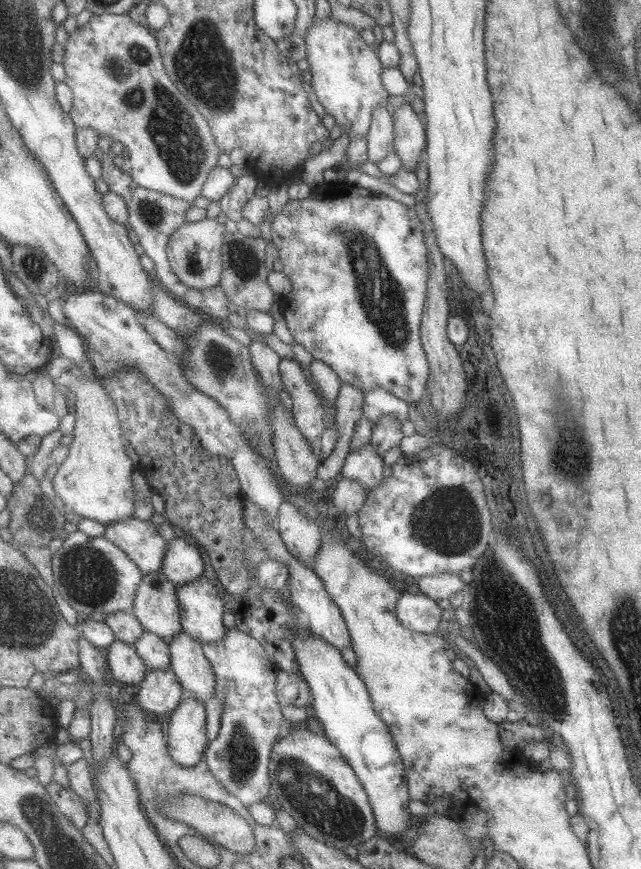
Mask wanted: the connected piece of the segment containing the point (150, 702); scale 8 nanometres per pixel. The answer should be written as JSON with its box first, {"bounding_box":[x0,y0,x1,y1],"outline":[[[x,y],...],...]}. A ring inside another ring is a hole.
{"bounding_box":[136,668,188,715],"outline":[[[172,668],[151,669],[145,678],[138,686],[136,698],[139,705],[155,715],[172,715],[188,694]]]}

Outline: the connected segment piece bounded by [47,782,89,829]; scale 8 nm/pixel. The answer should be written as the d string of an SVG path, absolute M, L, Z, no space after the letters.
M57 782L49 784L47 788L61 812L79 829L85 828L89 822L89 812L79 794Z

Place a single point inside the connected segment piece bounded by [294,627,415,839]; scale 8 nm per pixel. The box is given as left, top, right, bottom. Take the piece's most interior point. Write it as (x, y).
(342, 701)

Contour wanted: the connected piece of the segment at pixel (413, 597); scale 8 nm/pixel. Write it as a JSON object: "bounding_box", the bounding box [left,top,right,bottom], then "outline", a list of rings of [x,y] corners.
{"bounding_box":[397,592,443,633],"outline":[[[404,592],[397,607],[397,616],[407,628],[421,633],[440,633],[443,609],[428,594]]]}

